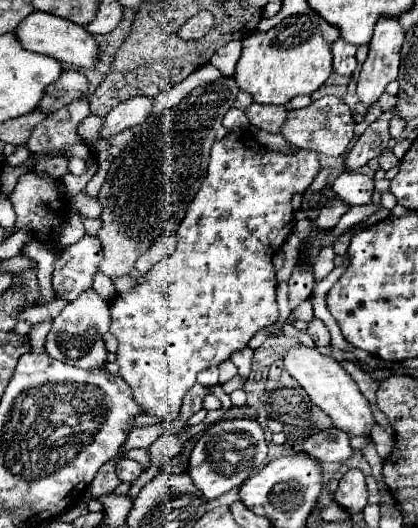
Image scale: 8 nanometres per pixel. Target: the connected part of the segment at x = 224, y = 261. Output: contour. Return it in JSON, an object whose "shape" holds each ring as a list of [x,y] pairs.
{"shape":[[[230,133],[226,137],[226,141],[220,139],[218,143],[212,145],[206,179],[202,181],[196,197],[188,205],[186,217],[182,219],[182,223],[176,229],[177,243],[174,253],[170,253],[168,257],[164,257],[150,273],[146,273],[144,279],[138,283],[138,287],[134,291],[130,291],[126,295],[118,295],[112,301],[112,307],[110,307],[110,315],[112,315],[110,333],[114,333],[118,337],[118,353],[116,353],[118,359],[116,361],[120,365],[120,375],[132,387],[132,397],[140,405],[140,409],[146,415],[154,415],[154,417],[162,419],[166,431],[174,431],[176,435],[186,435],[188,423],[180,425],[180,407],[182,407],[182,397],[196,383],[196,375],[202,369],[210,367],[210,365],[218,365],[218,363],[226,361],[234,351],[244,349],[248,345],[250,337],[256,331],[272,325],[278,319],[278,307],[276,307],[276,271],[272,267],[272,257],[276,255],[276,251],[282,247],[282,243],[290,235],[290,229],[292,229],[292,205],[290,205],[292,203],[292,197],[296,193],[304,193],[310,187],[310,183],[318,175],[318,169],[320,169],[320,159],[310,149],[290,147],[288,151],[270,151],[264,145],[256,143],[256,141],[248,141],[248,139],[244,141],[244,139],[240,139],[240,135],[236,135],[236,133]]]}

